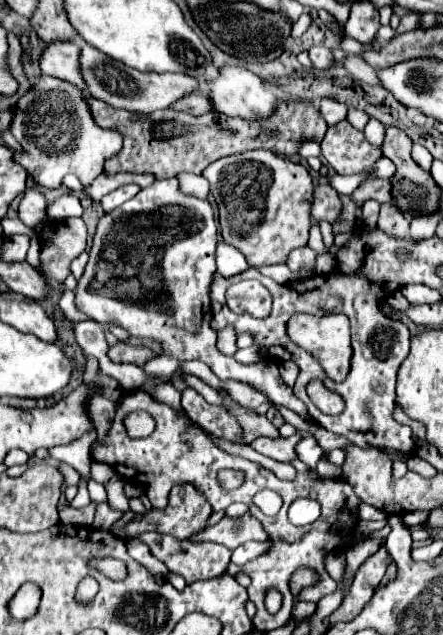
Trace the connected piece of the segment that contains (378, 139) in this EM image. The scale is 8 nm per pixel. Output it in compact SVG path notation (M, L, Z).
M369 119L369 123L367 123L367 125L365 125L365 129L363 129L365 139L379 148L381 148L384 142L385 131L386 127L383 127L383 125L381 125L379 121L375 121L375 119Z

